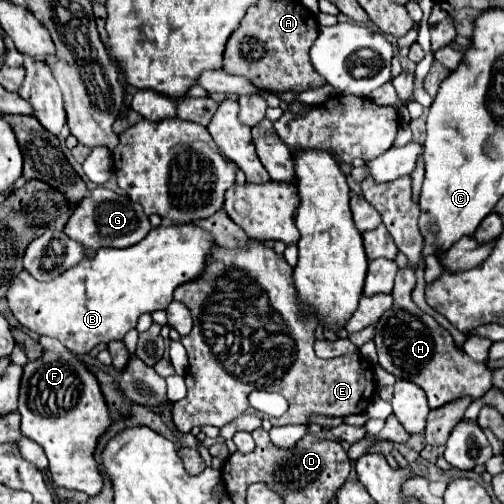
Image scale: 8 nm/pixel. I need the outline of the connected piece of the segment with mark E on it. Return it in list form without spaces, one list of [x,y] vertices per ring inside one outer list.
[[[250,240],[244,250],[228,250],[216,246],[212,252],[206,274],[196,280],[180,286],[174,292],[174,300],[184,302],[194,318],[192,332],[182,338],[190,360],[186,374],[188,396],[174,404],[172,420],[180,432],[190,432],[194,426],[218,426],[236,420],[242,414],[254,412],[248,410],[248,394],[254,390],[280,392],[288,398],[290,408],[282,418],[274,418],[272,426],[284,424],[310,424],[314,414],[344,418],[350,414],[362,414],[372,402],[378,386],[374,382],[374,366],[360,354],[344,354],[332,360],[320,360],[314,354],[314,332],[316,322],[304,322],[296,306],[296,286],[292,286],[292,266],[278,256],[264,242]]]

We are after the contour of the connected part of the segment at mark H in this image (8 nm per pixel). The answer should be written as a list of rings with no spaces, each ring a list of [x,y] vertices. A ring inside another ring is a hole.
[[[404,268],[396,274],[392,290],[394,302],[376,324],[374,342],[378,348],[378,364],[396,378],[408,378],[410,382],[418,384],[426,392],[430,408],[440,408],[462,396],[472,400],[482,398],[492,388],[492,370],[458,350],[450,332],[412,302],[414,286],[416,278],[412,268]]]

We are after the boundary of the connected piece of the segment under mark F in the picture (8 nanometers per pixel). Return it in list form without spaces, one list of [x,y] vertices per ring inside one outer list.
[[[44,336],[42,346],[46,354],[24,366],[18,412],[22,414],[22,434],[38,442],[48,456],[48,470],[52,480],[70,490],[100,494],[104,480],[94,460],[98,438],[110,428],[112,414],[100,392],[98,380],[86,370],[76,354],[66,350],[58,340]]]

